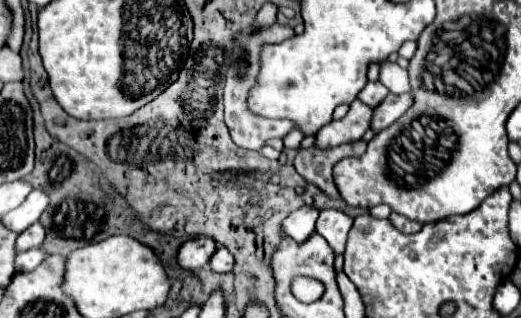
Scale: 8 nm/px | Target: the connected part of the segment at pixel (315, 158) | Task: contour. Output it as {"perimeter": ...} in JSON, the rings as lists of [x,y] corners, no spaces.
{"perimeter":[[[355,141],[347,145],[339,145],[333,149],[299,149],[295,157],[297,173],[311,185],[319,187],[329,199],[339,199],[339,191],[333,183],[333,165],[345,157],[361,157],[367,149],[365,141]]]}

